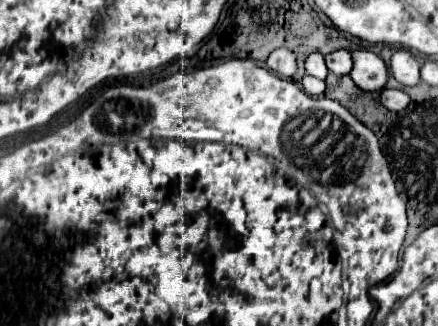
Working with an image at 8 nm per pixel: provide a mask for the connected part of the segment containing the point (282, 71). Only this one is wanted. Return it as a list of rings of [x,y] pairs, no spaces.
[[[276,49],[270,53],[268,61],[266,61],[268,69],[272,69],[274,73],[290,79],[294,77],[298,65],[296,65],[296,55],[290,51],[290,49]]]

